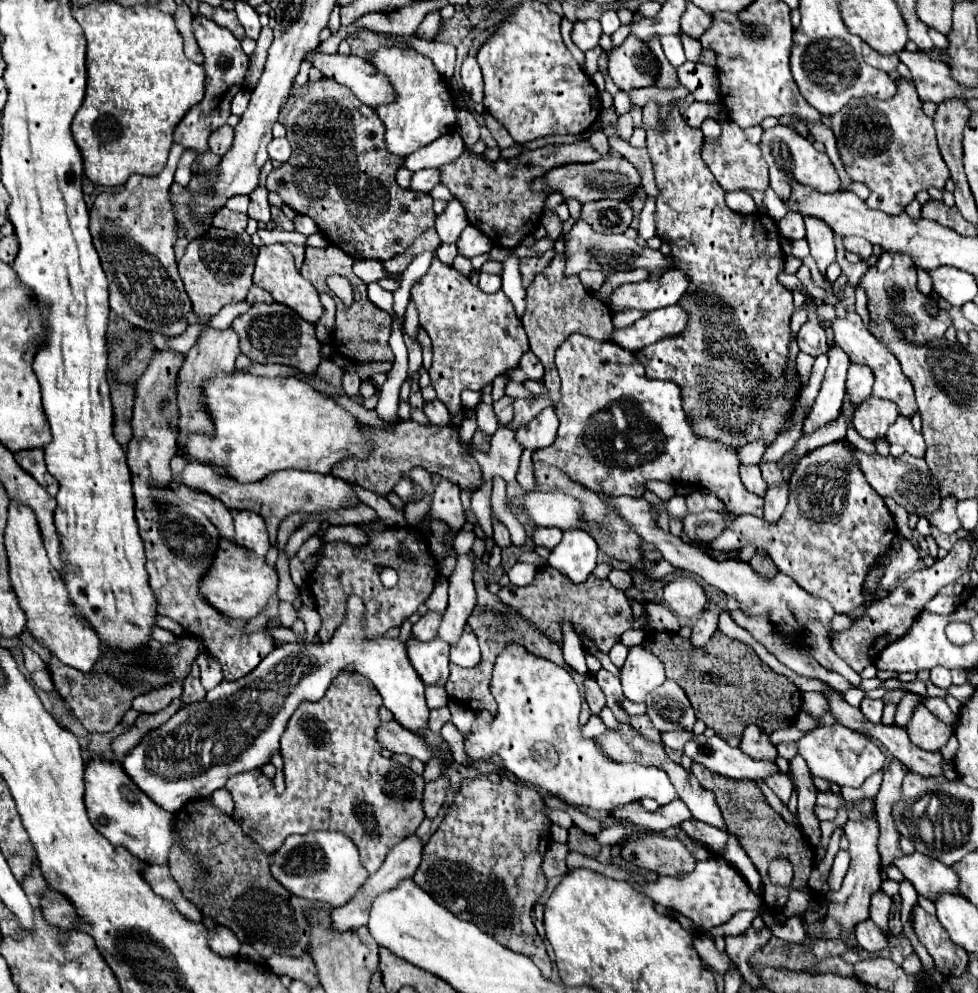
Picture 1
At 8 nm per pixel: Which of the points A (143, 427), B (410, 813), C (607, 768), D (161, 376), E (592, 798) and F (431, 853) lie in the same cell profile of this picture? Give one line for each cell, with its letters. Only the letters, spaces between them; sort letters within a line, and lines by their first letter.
A D
B
C E
F

